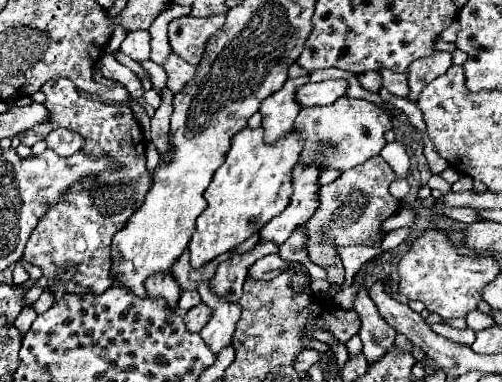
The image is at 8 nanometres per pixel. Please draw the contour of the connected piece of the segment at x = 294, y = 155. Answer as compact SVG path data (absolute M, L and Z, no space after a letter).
M244 127L232 137L226 161L216 169L212 183L208 185L204 199L208 201L206 211L198 217L196 233L188 243L190 265L200 269L214 257L232 251L236 245L260 231L272 217L280 215L292 195L290 175L302 151L302 141L296 133L280 139L274 145L262 141L262 129Z

